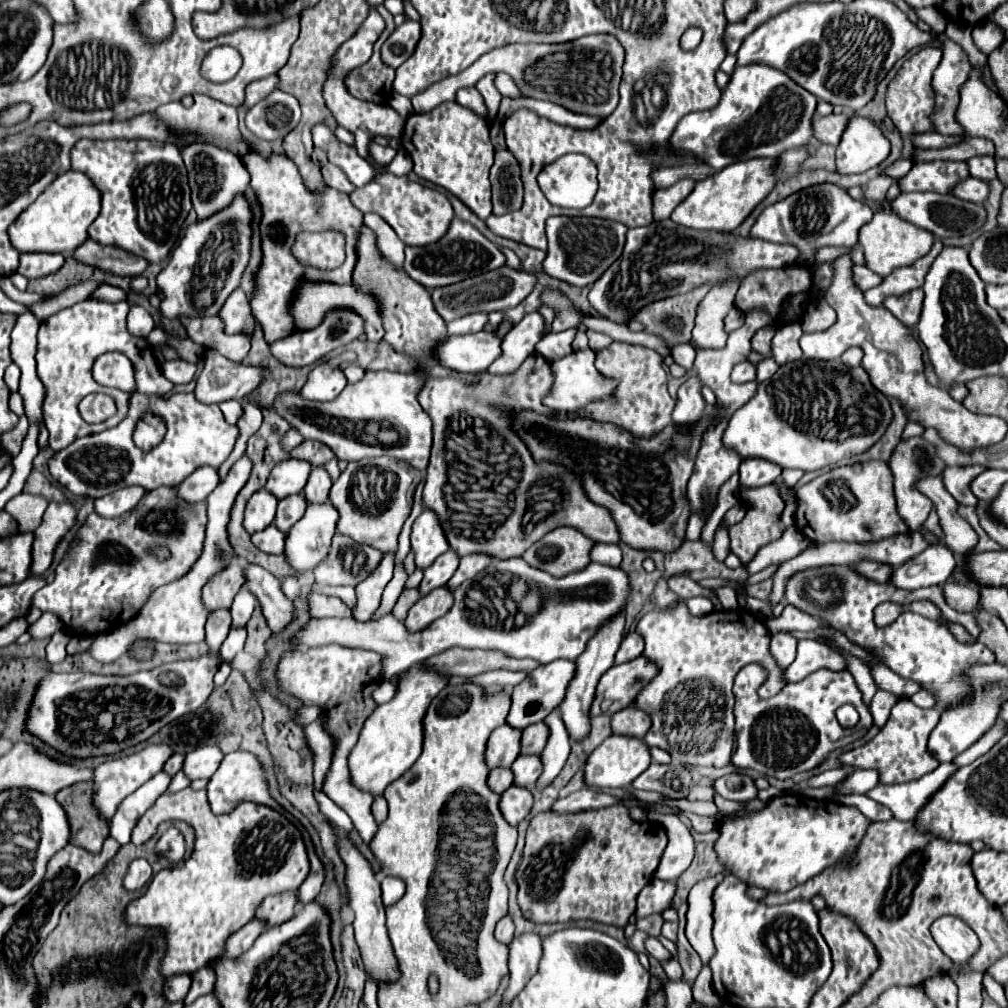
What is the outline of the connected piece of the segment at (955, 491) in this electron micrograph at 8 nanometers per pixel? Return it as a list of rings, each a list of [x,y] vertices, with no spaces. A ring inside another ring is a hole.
[[[970,467],[970,469],[944,469],[944,485],[948,493],[958,501],[958,505],[976,507],[978,499],[970,493],[970,477],[976,477],[984,469]]]

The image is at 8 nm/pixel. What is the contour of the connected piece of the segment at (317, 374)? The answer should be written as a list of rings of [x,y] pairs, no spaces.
[[[318,365],[310,371],[308,381],[300,389],[300,397],[310,401],[330,401],[346,387],[346,377],[340,367]]]

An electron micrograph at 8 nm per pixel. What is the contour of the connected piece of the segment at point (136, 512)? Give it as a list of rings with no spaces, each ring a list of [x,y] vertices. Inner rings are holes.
[[[158,487],[154,491],[146,491],[146,495],[140,499],[140,503],[126,511],[120,517],[106,519],[92,513],[86,523],[76,531],[76,537],[70,541],[62,561],[54,569],[54,581],[44,585],[40,591],[34,593],[32,605],[38,607],[42,613],[54,613],[62,621],[62,629],[68,635],[98,635],[112,631],[138,613],[154,589],[168,585],[176,581],[178,577],[184,577],[192,565],[198,561],[204,549],[204,533],[206,533],[206,503],[202,505],[186,505],[184,501],[178,501],[176,489],[172,487]],[[152,545],[166,545],[172,549],[170,561],[158,563],[154,557],[148,555],[148,549]]]

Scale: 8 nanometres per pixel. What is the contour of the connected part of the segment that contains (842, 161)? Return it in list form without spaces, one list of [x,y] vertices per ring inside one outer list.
[[[850,115],[836,147],[838,173],[864,173],[890,155],[890,141],[878,121]]]

